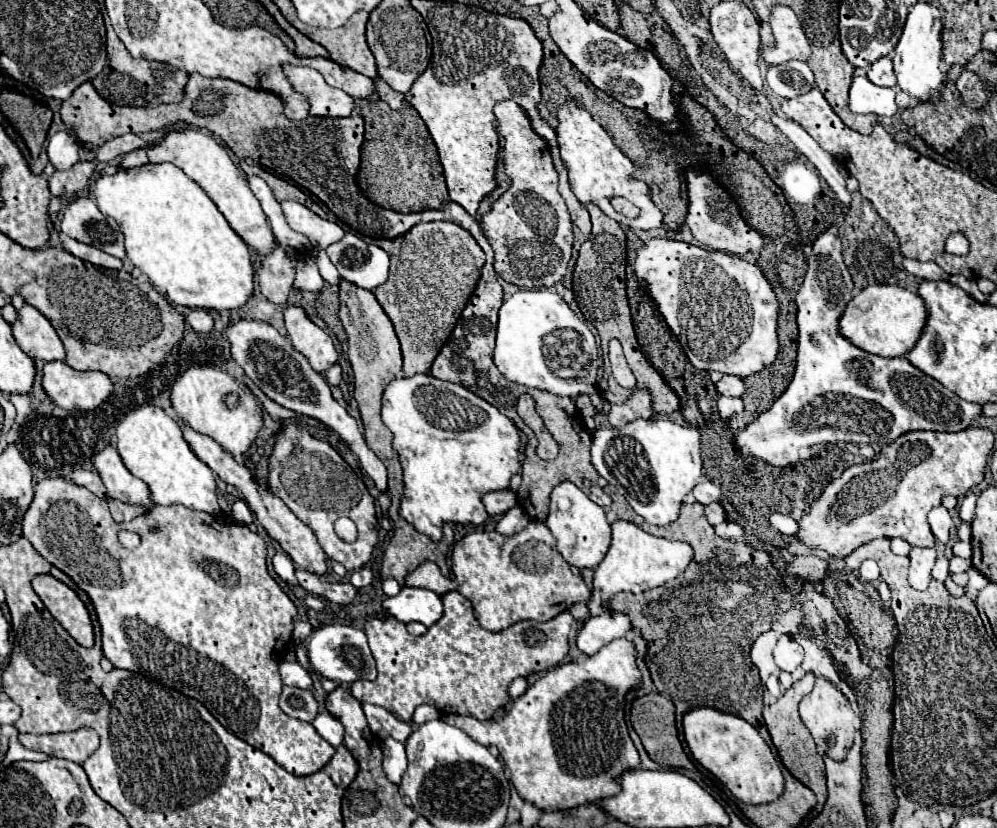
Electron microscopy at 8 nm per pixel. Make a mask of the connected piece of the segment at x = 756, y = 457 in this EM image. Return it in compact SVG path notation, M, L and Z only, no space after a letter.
M833 223L815 239L803 285L795 297L799 347L793 381L769 411L759 413L753 423L733 435L737 455L745 465L761 461L771 467L787 467L797 463L801 447L835 441L887 445L899 435L919 429L957 433L971 427L973 419L981 415L981 405L963 401L939 381L911 367L907 359L885 359L859 351L839 335L839 315L851 301L853 281L841 257L837 229Z

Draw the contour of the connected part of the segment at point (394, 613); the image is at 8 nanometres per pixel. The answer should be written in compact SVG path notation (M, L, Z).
M401 587L401 593L383 601L383 611L401 623L423 623L431 627L443 615L441 597L429 589Z

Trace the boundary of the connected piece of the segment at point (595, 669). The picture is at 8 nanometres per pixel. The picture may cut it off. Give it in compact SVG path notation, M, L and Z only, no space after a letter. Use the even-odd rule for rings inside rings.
M621 637L587 661L547 671L497 721L479 721L471 715L441 715L441 719L463 729L479 745L495 747L511 771L513 787L525 801L543 811L557 811L617 795L615 777L639 767L641 759L625 725L625 695L641 685L635 645ZM553 739L571 745L571 755L557 755Z

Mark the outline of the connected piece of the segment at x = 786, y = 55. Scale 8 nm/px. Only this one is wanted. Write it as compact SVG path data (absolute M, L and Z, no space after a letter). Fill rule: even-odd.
M773 7L771 29L775 35L775 47L763 47L765 65L779 65L791 59L805 61L811 55L811 45L789 7Z

